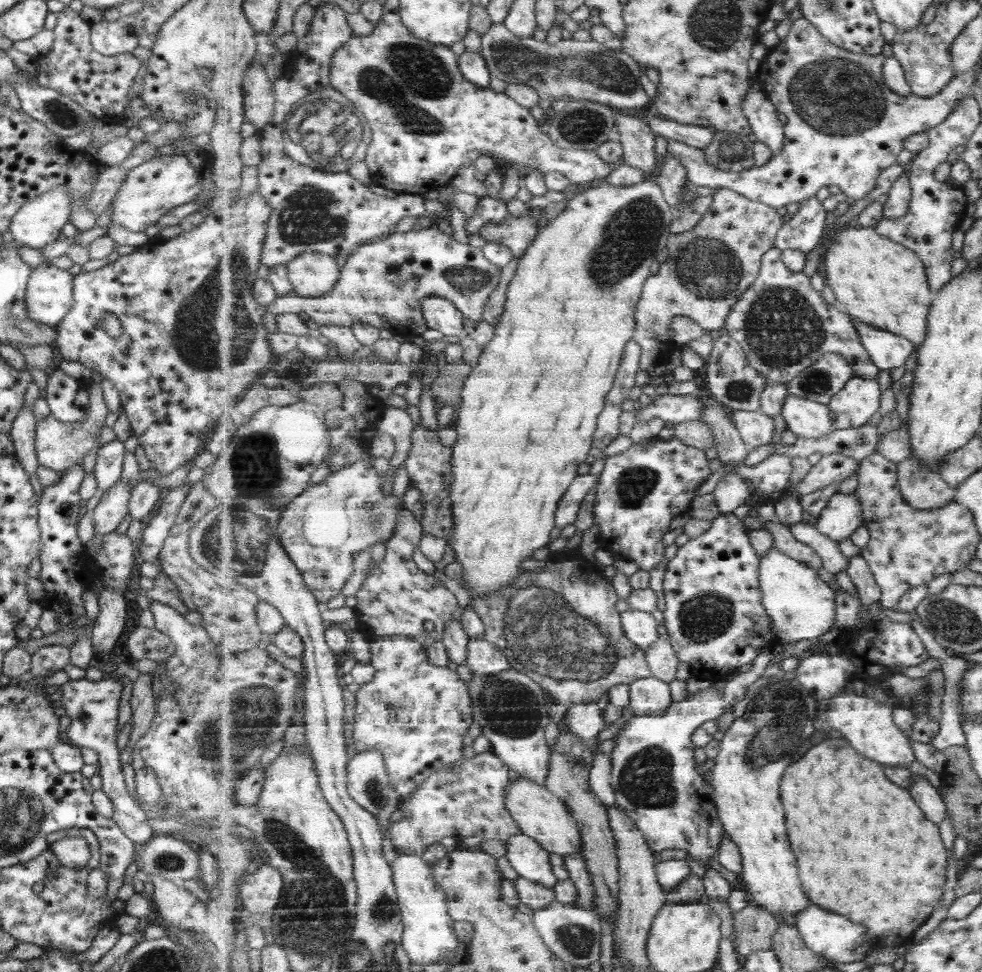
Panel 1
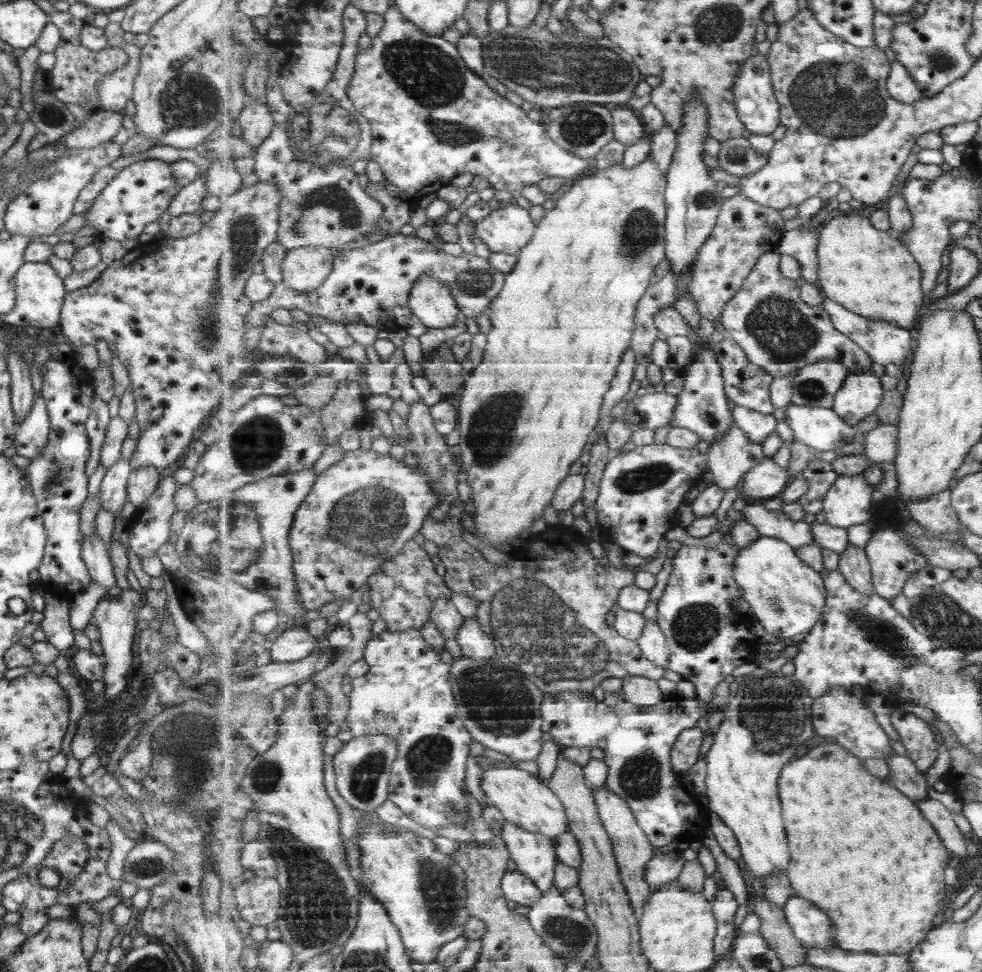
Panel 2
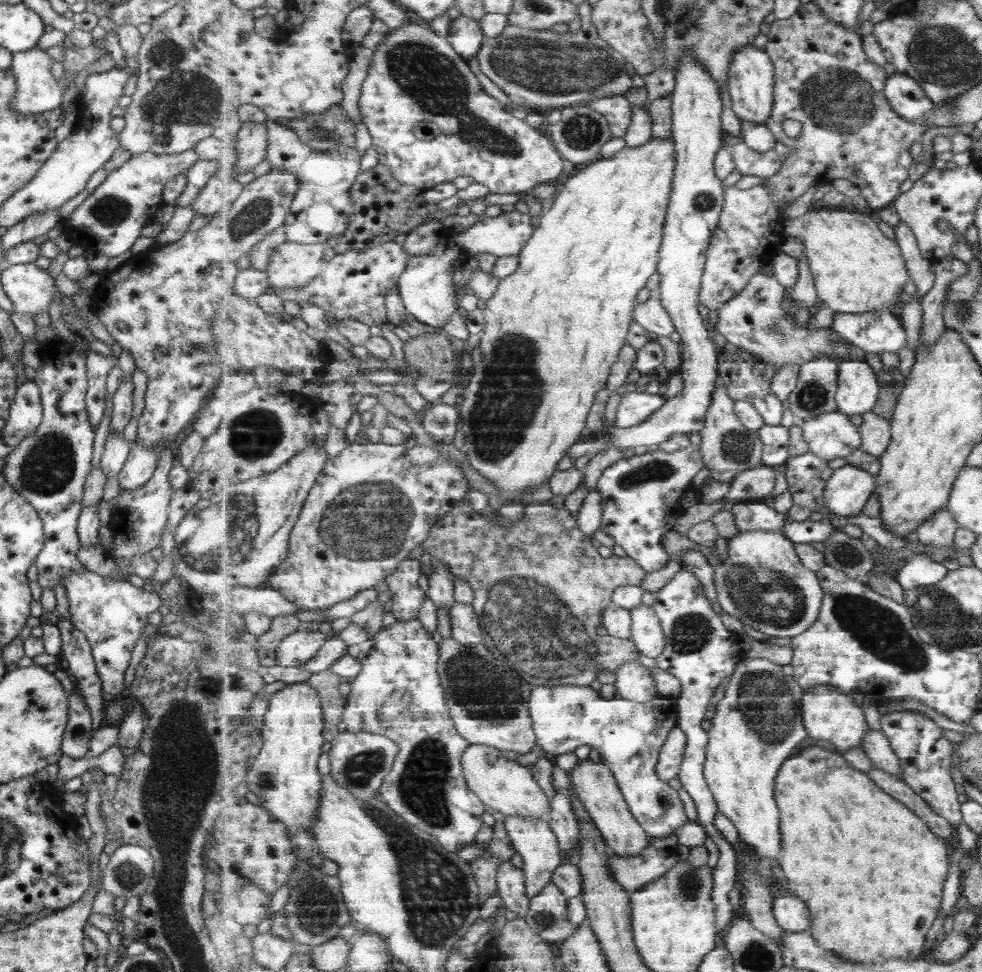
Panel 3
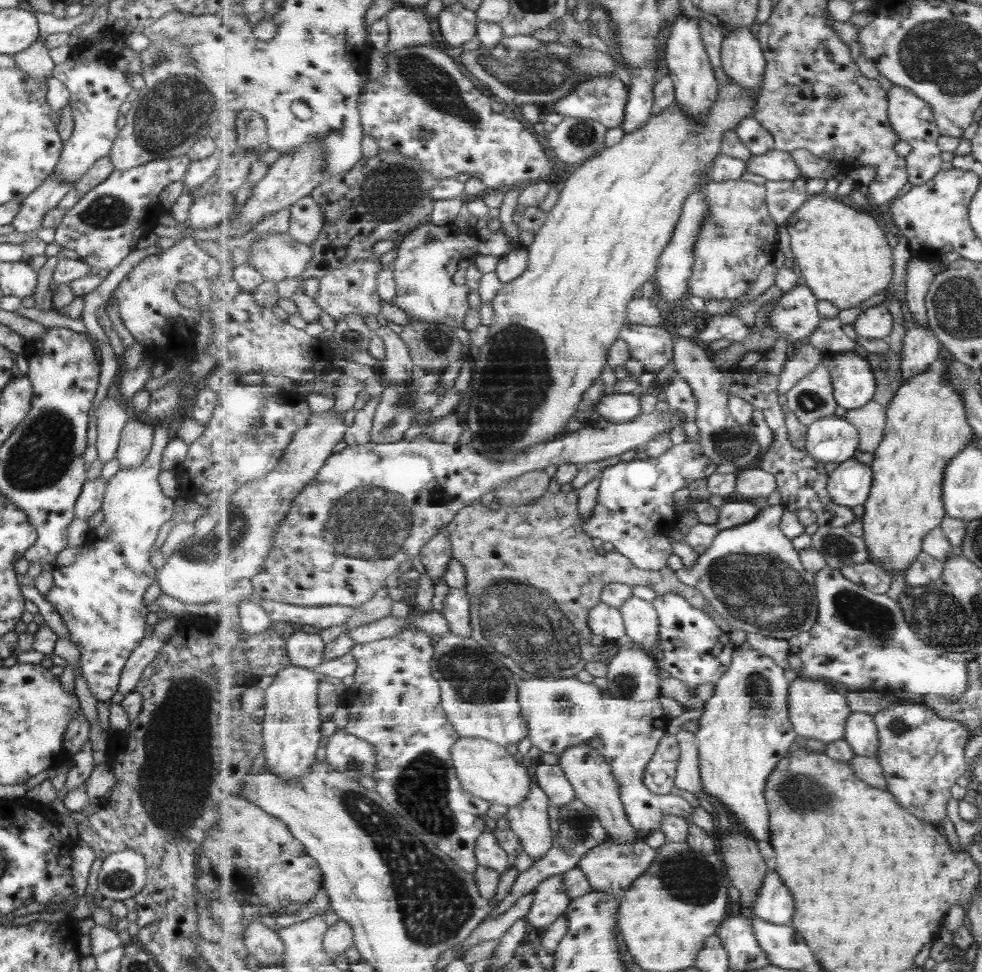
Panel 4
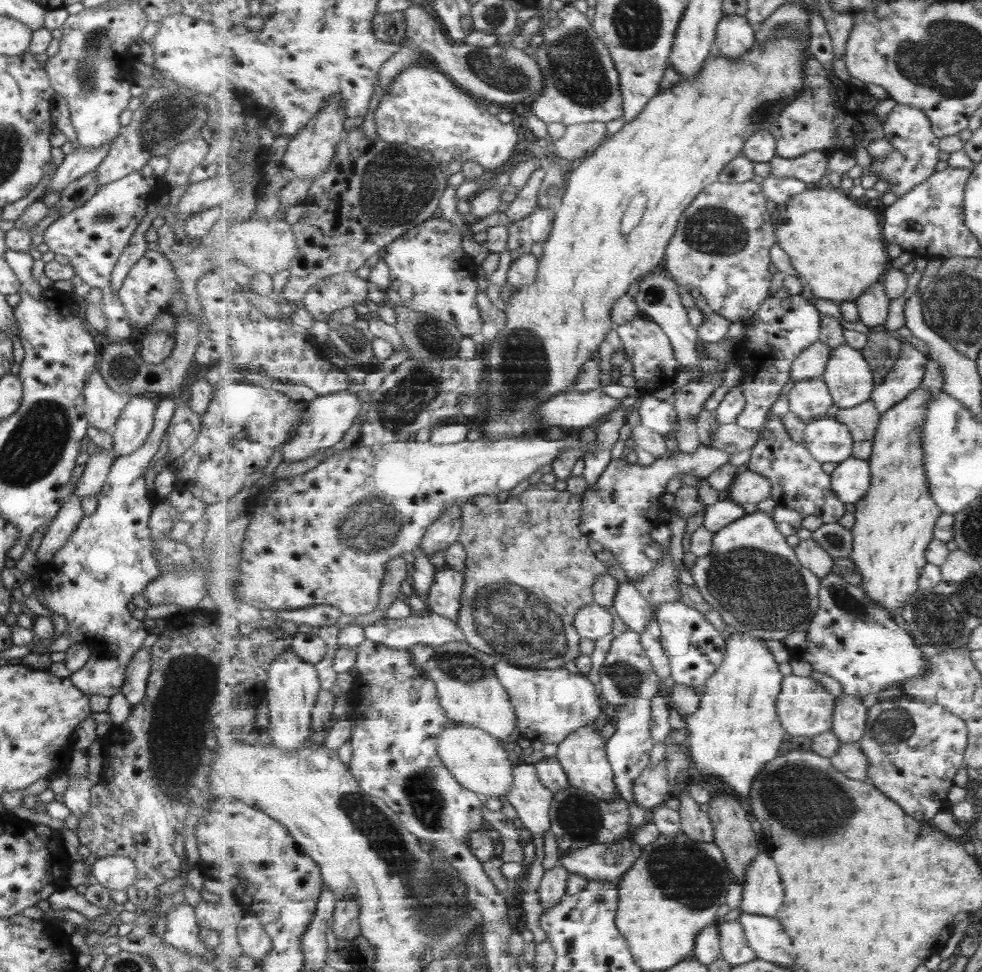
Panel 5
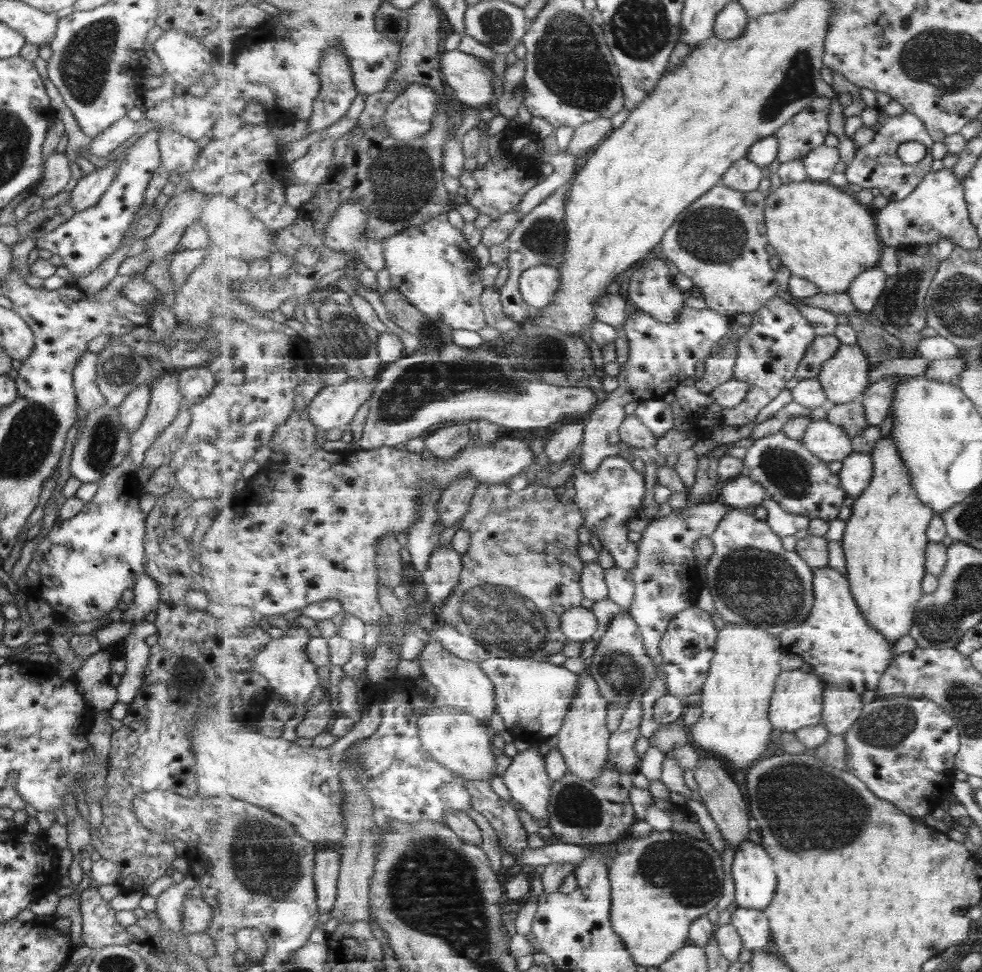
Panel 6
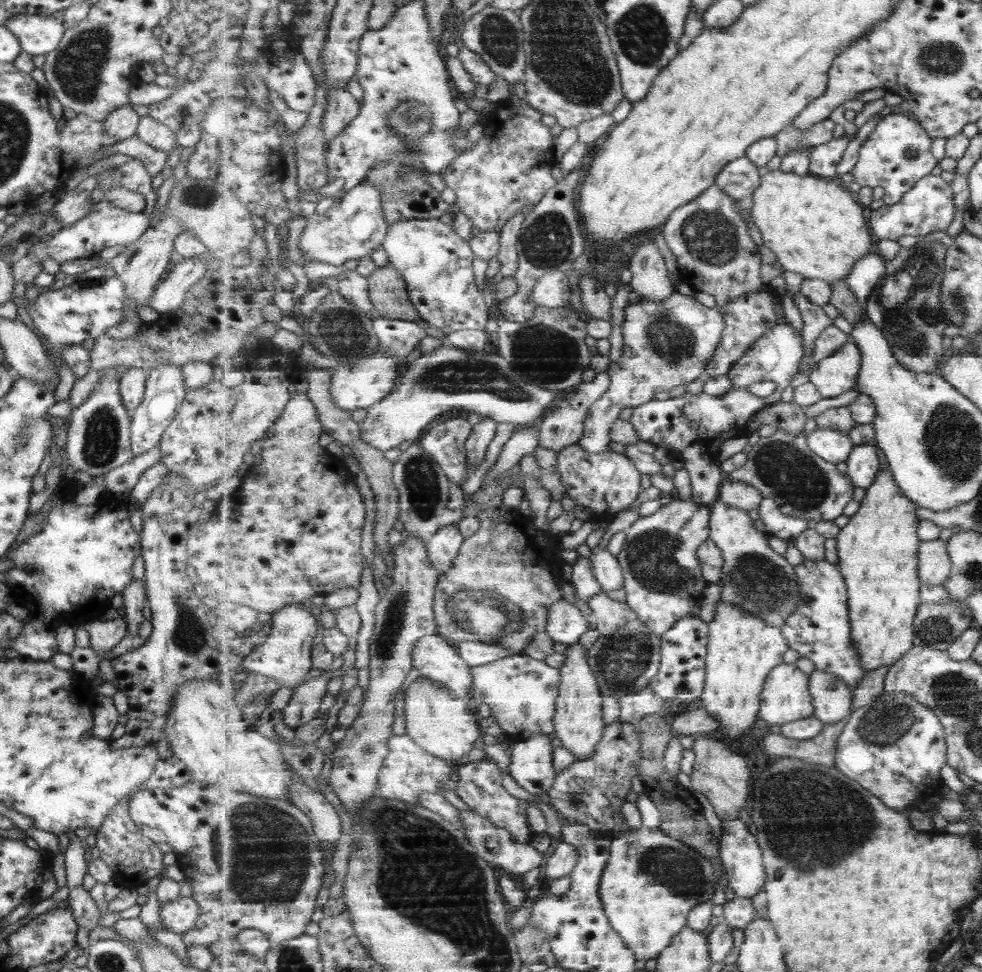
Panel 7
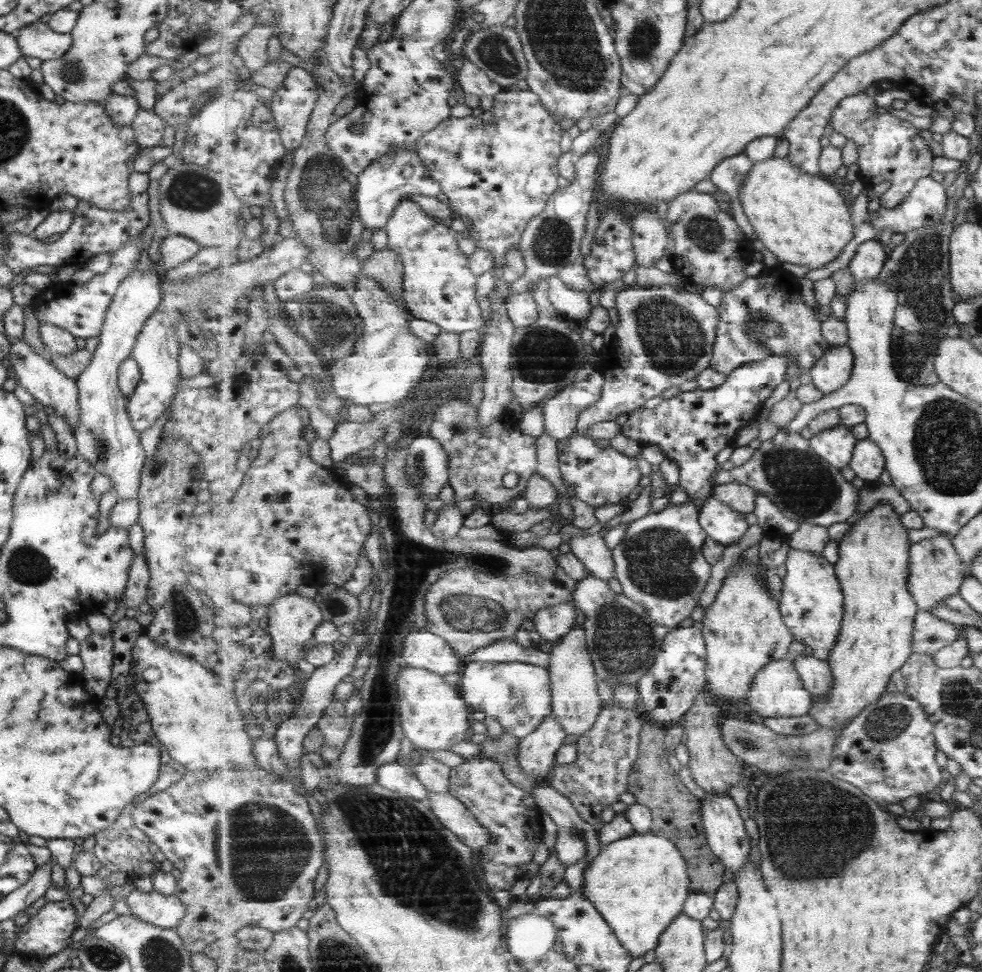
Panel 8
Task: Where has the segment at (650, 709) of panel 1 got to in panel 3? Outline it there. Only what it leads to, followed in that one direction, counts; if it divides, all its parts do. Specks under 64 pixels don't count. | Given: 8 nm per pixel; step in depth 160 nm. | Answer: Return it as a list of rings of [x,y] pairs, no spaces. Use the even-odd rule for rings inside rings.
[[[639,661],[624,664],[616,672],[619,698],[646,703],[658,697],[652,672]]]

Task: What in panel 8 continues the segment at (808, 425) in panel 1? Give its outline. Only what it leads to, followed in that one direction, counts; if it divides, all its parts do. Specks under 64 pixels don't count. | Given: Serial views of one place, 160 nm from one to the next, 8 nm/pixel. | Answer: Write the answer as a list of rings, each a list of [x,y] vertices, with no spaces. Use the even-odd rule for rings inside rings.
[[[845,425],[824,430],[810,438],[814,452],[837,469],[850,467],[857,442],[852,429]]]

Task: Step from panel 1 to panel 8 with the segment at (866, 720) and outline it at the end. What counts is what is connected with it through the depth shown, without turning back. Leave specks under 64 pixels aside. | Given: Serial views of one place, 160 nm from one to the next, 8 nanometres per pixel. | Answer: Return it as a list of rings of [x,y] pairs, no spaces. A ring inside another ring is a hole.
[[[781,659],[770,662],[755,675],[748,704],[763,718],[796,717],[810,714],[814,706],[814,697],[804,687],[802,677],[794,663],[789,659]]]

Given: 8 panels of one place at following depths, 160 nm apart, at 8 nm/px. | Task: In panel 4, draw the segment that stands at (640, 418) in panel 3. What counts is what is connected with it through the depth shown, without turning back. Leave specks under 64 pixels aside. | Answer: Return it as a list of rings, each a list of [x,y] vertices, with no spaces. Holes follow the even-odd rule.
[[[610,391],[599,404],[595,405],[597,414],[604,416],[611,423],[630,423],[641,414],[641,402],[631,393]]]

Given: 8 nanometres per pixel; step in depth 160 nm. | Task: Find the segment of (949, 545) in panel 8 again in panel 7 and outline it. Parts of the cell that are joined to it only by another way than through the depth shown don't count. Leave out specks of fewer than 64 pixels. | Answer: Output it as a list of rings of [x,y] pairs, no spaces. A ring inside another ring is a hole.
[[[942,539],[922,541],[919,547],[918,571],[922,584],[946,584],[952,573],[952,560],[948,546]]]

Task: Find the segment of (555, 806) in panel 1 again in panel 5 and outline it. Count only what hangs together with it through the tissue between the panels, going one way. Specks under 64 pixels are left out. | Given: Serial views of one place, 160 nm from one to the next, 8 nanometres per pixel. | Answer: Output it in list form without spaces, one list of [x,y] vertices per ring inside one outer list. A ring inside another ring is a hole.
[[[451,721],[439,737],[439,756],[446,767],[465,788],[479,793],[482,797],[507,796],[514,786],[515,759],[503,748],[504,742],[497,740],[482,728],[473,728]]]

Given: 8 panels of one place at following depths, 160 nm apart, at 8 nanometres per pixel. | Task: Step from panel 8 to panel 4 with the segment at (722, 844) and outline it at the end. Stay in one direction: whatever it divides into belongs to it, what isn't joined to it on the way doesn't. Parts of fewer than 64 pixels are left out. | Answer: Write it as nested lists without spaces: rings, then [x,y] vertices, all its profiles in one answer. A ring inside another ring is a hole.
[[[768,871],[752,912],[755,917],[778,925],[793,922],[796,904],[793,893],[783,882],[780,874]]]

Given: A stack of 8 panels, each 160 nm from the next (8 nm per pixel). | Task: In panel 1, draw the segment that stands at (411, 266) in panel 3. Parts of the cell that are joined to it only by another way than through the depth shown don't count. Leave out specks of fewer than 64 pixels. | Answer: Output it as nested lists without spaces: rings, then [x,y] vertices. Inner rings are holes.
[[[532,215],[509,216],[499,224],[488,224],[481,228],[480,233],[486,242],[502,242],[512,251],[515,258],[522,258],[538,235],[537,221]],[[434,296],[422,304],[422,311],[429,329],[437,329],[447,336],[464,336],[463,318],[454,302],[440,296]]]

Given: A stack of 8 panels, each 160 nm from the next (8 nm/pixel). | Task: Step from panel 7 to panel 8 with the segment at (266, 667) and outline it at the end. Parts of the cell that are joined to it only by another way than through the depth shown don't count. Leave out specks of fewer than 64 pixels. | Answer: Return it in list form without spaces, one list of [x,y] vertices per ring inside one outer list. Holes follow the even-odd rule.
[[[292,593],[275,600],[264,612],[264,625],[273,639],[273,656],[276,661],[289,663],[296,668],[301,658],[305,659],[307,650],[305,642],[309,642],[315,636],[315,629],[324,621],[320,606],[311,598],[305,598],[301,594]]]

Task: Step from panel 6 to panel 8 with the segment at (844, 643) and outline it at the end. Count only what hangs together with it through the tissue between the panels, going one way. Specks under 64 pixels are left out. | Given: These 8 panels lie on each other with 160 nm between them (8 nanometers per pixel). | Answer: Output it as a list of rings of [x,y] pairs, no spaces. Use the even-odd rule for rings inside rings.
[[[790,547],[787,553],[785,565],[787,570],[784,576],[785,591],[780,604],[783,620],[786,621],[795,640],[809,646],[813,650],[813,655],[828,662],[842,632],[845,610],[845,594],[835,565],[822,554],[793,547]]]

